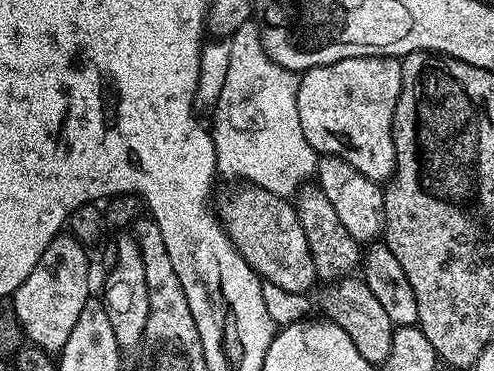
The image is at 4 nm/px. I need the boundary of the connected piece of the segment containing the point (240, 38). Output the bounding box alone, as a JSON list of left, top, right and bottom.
[212,22,320,197]

